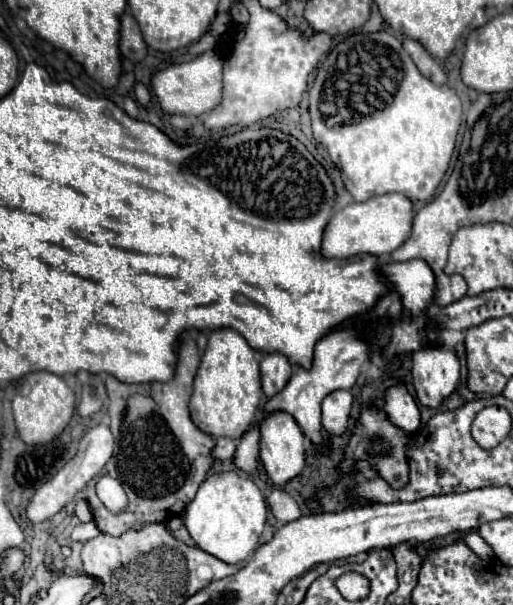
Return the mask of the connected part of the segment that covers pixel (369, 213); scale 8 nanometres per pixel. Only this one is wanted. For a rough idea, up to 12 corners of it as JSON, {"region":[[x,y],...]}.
{"region":[[394,192],[334,214],[326,258],[392,254],[410,236],[414,204]]}

